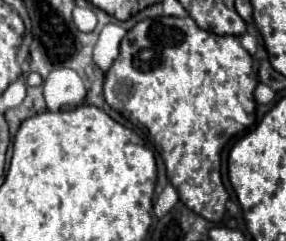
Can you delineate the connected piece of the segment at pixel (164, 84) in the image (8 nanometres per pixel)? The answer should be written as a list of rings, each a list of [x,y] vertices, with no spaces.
[[[157,17],[157,19],[145,19],[141,23],[137,23],[127,35],[125,39],[121,41],[121,51],[119,51],[119,57],[115,59],[115,63],[111,65],[111,69],[105,73],[105,85],[103,85],[103,91],[105,91],[105,99],[107,103],[117,109],[125,119],[129,119],[131,123],[139,125],[139,127],[147,127],[149,129],[149,137],[151,141],[161,149],[161,157],[167,165],[167,177],[169,181],[173,183],[173,187],[177,189],[181,201],[191,209],[195,211],[197,215],[203,215],[207,221],[211,223],[219,223],[223,219],[223,213],[225,213],[225,203],[227,203],[227,191],[221,183],[221,173],[219,173],[219,165],[221,165],[221,149],[225,147],[225,143],[245,131],[253,121],[255,121],[255,109],[256,101],[253,99],[253,93],[251,93],[251,75],[253,75],[253,57],[241,47],[239,43],[239,37],[235,35],[215,35],[215,33],[209,33],[205,29],[199,29],[197,23],[191,19],[191,17]]]

